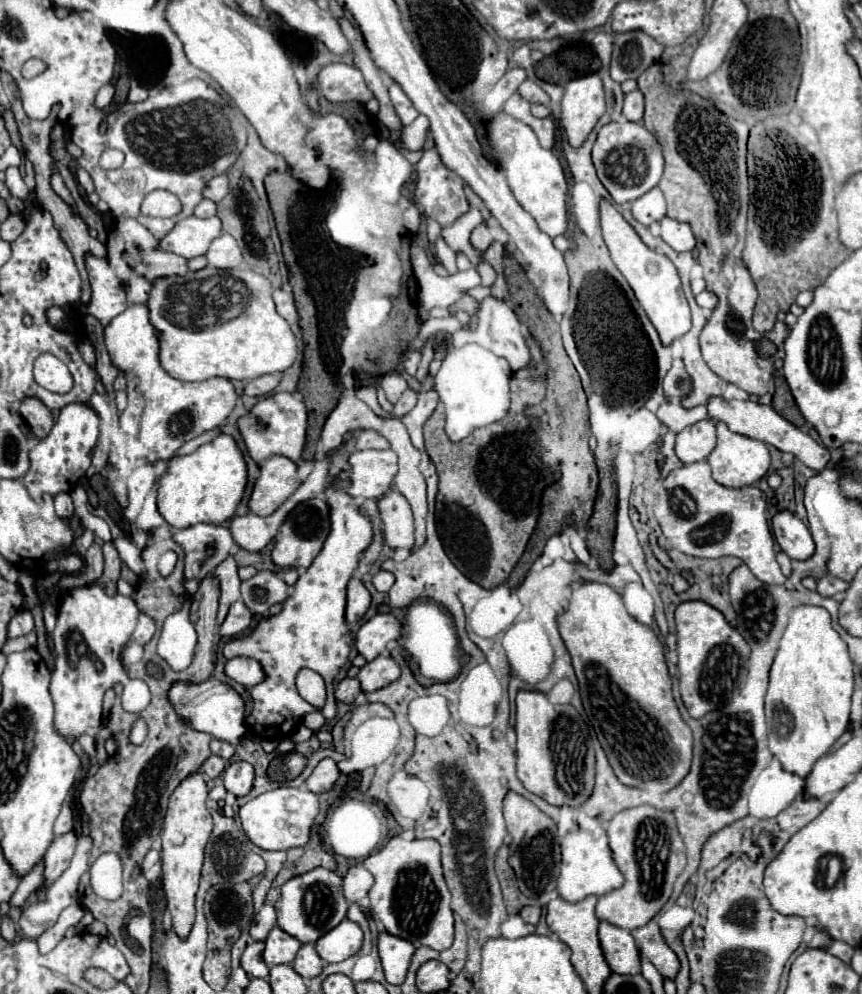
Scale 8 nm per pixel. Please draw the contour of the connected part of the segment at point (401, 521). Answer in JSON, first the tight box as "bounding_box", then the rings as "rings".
{"bounding_box":[377,490,413,548],"rings":[[[397,490],[387,492],[377,500],[385,542],[391,548],[413,546],[413,512],[409,502]]]}

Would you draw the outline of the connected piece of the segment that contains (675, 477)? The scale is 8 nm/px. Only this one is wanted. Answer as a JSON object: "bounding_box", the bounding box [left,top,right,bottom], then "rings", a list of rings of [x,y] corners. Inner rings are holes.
{"bounding_box":[655,462,785,584],"rings":[[[695,462],[671,470],[669,476],[663,478],[655,500],[655,518],[661,524],[665,538],[683,554],[699,558],[739,556],[761,582],[783,584],[785,576],[775,560],[775,542],[765,508],[767,500],[759,488],[747,486],[741,490],[729,490],[711,478],[711,466],[707,462]],[[719,518],[729,518],[729,532],[703,532]]]}

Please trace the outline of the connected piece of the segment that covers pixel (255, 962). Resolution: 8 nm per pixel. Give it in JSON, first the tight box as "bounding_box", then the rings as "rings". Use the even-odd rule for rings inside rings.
{"bounding_box":[241,942,269,978],"rings":[[[251,942],[243,956],[241,956],[241,966],[247,972],[247,976],[255,976],[255,978],[267,978],[269,976],[269,968],[263,962],[263,942]]]}

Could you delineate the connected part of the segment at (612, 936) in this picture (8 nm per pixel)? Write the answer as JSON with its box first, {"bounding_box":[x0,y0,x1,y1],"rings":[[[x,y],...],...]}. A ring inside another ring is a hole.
{"bounding_box":[599,922,641,974],"rings":[[[601,922],[599,942],[603,948],[605,960],[615,974],[639,974],[641,972],[639,948],[637,948],[635,938],[627,930]]]}

